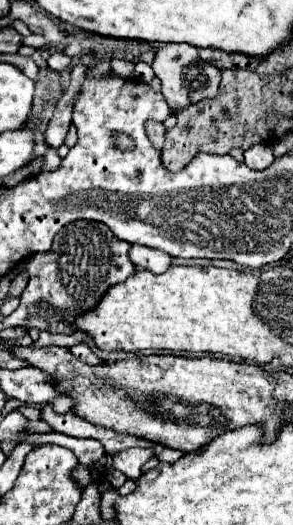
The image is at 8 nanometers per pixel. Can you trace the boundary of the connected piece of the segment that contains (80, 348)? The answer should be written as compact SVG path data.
M82 342L82 344L76 344L76 346L72 346L70 348L70 352L78 358L78 360L82 360L82 362L88 362L88 364L100 364L102 360L98 358L98 354L94 354L94 350L86 344L86 342Z

